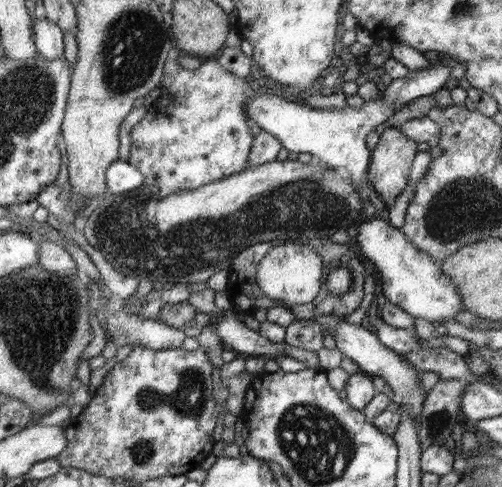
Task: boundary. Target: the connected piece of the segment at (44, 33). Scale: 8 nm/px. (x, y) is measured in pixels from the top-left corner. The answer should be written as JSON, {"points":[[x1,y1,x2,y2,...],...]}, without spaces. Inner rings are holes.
{"points":[[36,18,32,30,34,44,38,53,50,60,64,57,64,34,58,23,50,22,48,18]]}

